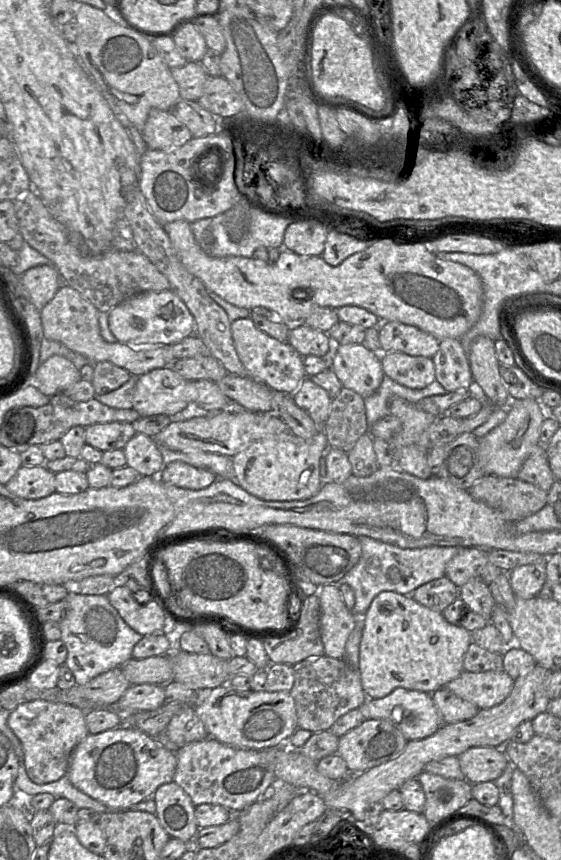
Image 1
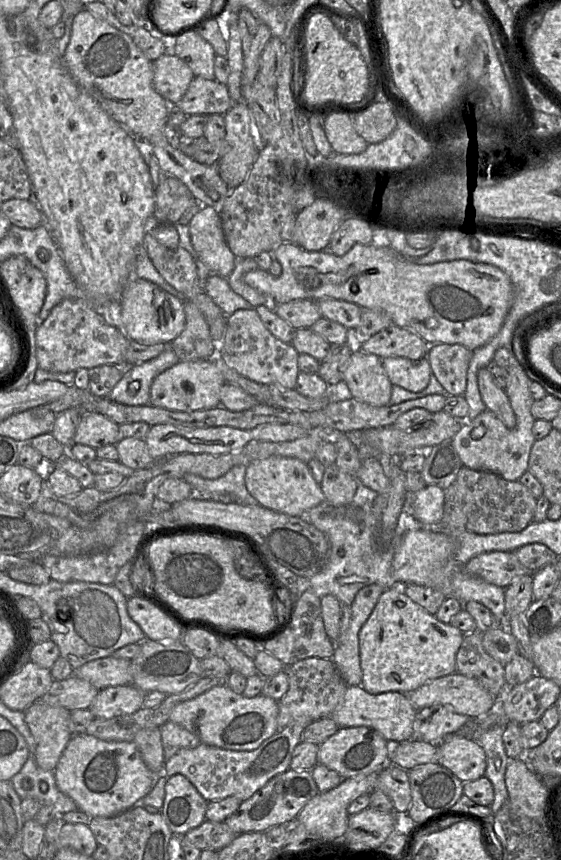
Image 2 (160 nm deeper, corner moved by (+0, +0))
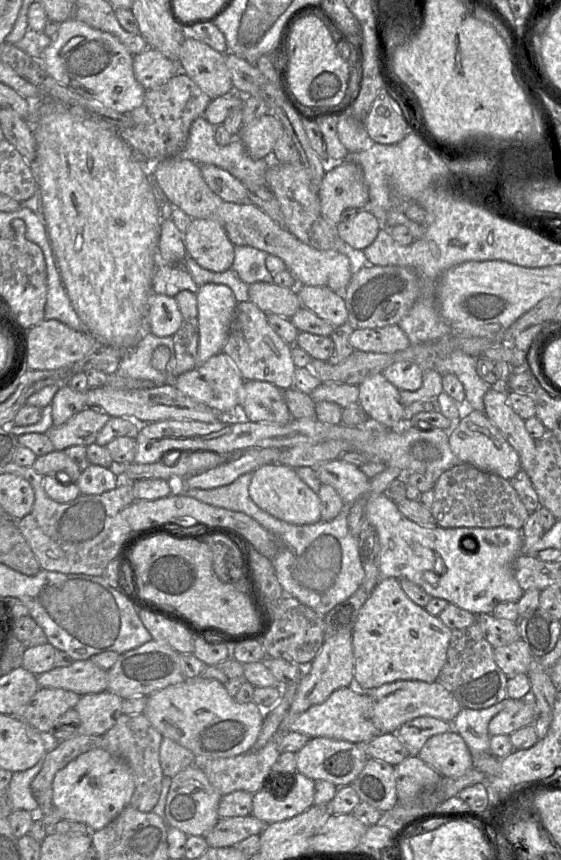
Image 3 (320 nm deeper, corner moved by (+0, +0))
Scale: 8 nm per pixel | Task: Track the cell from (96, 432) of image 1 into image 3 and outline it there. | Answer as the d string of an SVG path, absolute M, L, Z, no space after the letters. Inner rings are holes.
M86 407L60 426L50 427L45 434L55 450L64 450L74 445L87 447L95 443L99 431L110 416L92 407Z

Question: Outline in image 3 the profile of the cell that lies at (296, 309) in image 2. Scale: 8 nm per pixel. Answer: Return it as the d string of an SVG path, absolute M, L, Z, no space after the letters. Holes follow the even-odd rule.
M255 282L248 288L249 301L266 314L290 319L301 307L296 289L274 283Z

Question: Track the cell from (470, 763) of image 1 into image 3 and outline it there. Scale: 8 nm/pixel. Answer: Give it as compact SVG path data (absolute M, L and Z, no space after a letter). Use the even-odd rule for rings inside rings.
M453 729L429 738L418 757L442 777L461 777L473 768L469 747Z

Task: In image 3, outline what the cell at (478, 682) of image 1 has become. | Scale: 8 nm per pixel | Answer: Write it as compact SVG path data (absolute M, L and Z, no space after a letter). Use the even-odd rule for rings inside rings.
M399 680L362 692L367 693L373 700L372 722L380 733L396 733L404 723L423 716L452 723L462 709L453 694L437 681L426 683L416 680Z

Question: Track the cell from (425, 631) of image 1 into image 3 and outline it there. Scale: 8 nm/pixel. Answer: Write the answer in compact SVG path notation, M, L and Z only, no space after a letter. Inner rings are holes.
M394 577L380 579L361 607L352 631L354 686L360 691L399 680L432 683L444 666L452 630L410 600Z

